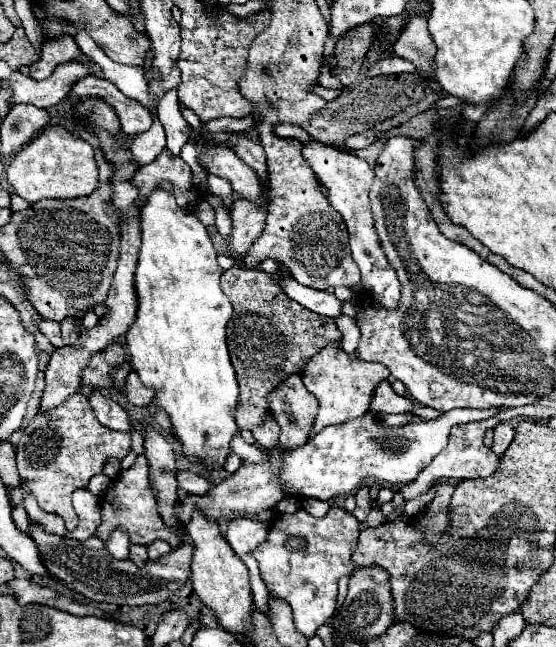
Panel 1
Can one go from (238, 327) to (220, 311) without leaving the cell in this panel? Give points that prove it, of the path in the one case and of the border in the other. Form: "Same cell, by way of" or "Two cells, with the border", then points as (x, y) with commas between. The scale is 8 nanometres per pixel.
Two cells, with the border (224, 271), (220, 279), (220, 285), (233, 305), (233, 315), (226, 329), (226, 339), (231, 364), (233, 365), (239, 385), (237, 407)

